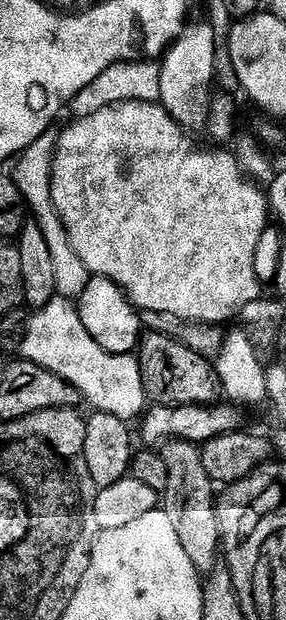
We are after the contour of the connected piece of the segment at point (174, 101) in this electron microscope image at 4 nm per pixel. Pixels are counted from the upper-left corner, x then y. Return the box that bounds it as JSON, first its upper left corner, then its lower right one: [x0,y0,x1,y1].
[160,22,216,134]

